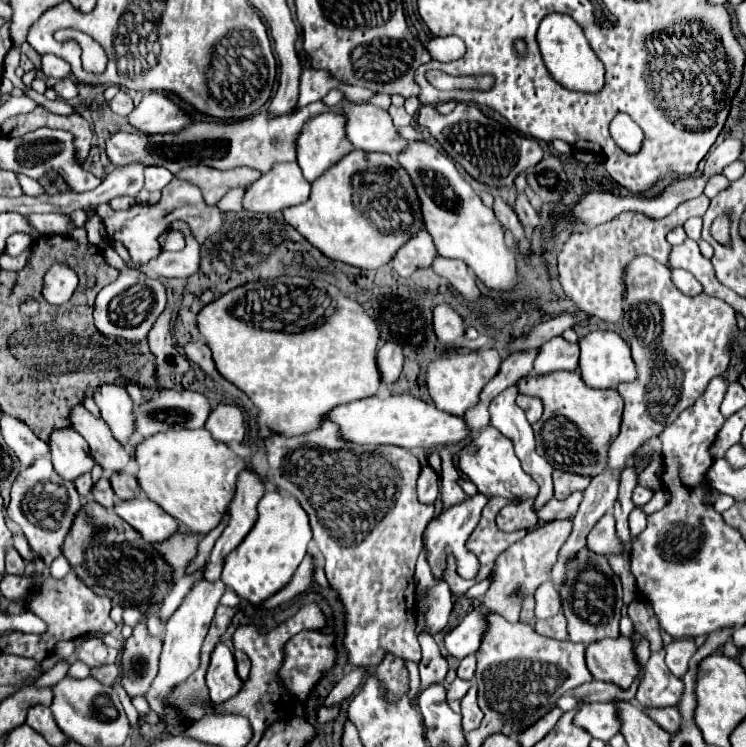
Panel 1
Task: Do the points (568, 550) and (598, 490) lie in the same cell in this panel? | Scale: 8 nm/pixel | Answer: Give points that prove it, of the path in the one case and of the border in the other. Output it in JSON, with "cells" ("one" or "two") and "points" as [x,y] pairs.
{"cells":"one","points":[[580,518]]}

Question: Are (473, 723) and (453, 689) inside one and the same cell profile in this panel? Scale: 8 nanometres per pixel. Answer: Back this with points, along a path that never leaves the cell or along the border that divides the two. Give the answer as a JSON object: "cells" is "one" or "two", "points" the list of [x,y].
{"cells":"two","points":[[461,699],[468,693],[468,690],[474,686]]}

